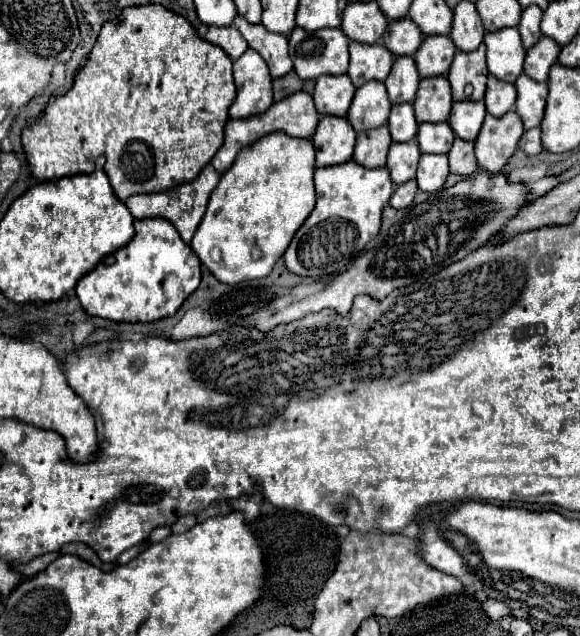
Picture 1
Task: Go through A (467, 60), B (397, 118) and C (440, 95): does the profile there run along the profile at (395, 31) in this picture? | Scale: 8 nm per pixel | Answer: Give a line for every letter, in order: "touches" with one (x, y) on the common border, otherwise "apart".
A: apart
B: apart
C: apart

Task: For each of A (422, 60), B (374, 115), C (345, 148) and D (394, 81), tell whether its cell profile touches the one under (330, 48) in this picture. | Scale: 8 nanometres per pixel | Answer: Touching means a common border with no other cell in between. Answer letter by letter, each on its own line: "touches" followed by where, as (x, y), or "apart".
A: apart
B: apart
C: apart
D: apart

